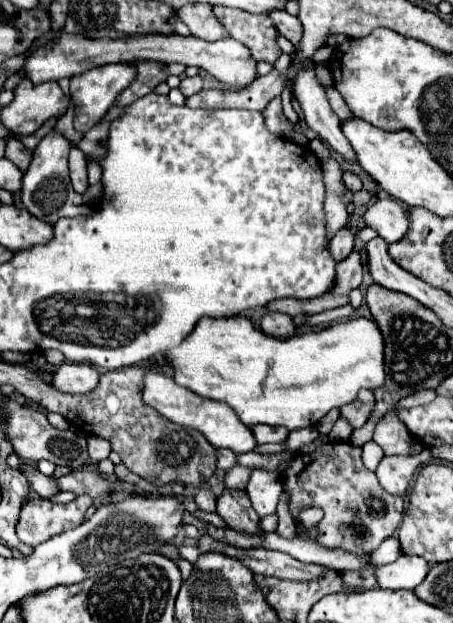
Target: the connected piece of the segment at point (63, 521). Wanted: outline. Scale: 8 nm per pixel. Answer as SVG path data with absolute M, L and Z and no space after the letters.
M78 496L68 504L54 504L44 498L28 500L22 506L16 534L20 542L34 548L52 538L54 534L80 526L84 522L84 512L90 504L90 496Z

